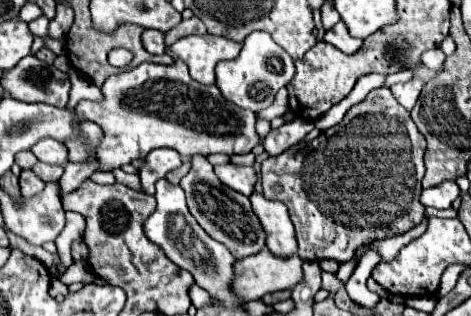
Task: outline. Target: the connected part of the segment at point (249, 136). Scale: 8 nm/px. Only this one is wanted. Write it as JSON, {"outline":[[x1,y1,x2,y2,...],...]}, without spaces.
{"outline":[[177,55,171,57,175,57,173,65,141,63,131,71,111,75,101,87,101,101,81,101,75,107,81,119,89,119,101,127,103,139,93,151,83,139,65,141,69,161,97,161,99,171,113,171,125,163,131,163,133,159,145,159,149,151,161,147,169,147,179,151,183,157,191,157,197,153,249,153,257,143,263,143,269,155,279,155,291,145,299,143,315,127,313,121,297,117,279,129,271,129,265,139,259,139,255,131,257,117,253,111,233,107,233,103,221,97,221,91,215,85,205,87,193,81,187,65,179,61]]}

